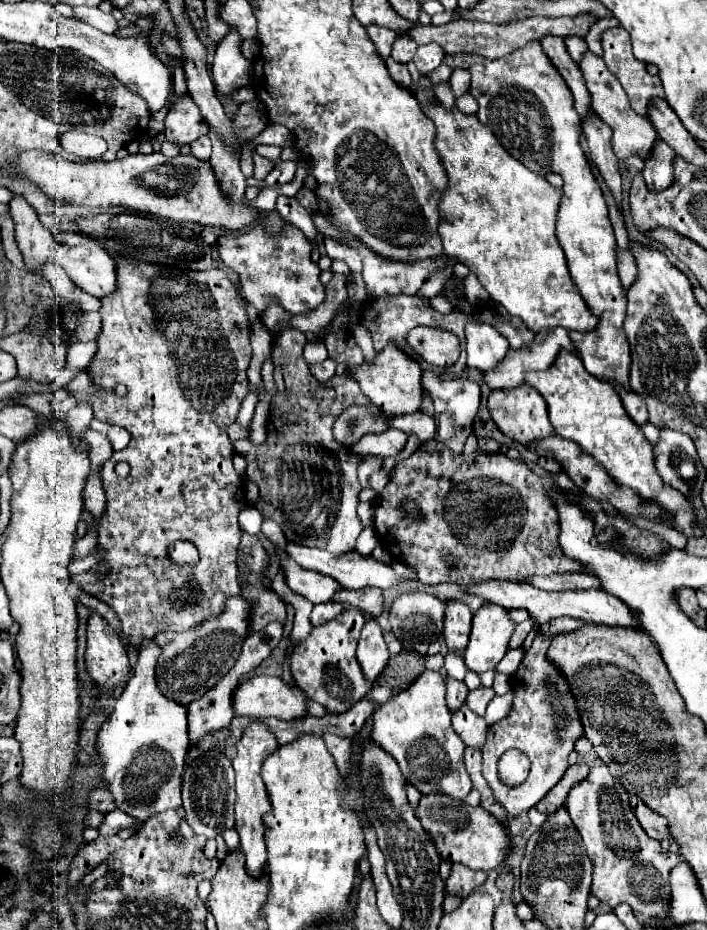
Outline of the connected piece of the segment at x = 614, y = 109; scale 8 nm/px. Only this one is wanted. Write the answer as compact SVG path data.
M593 53L585 55L585 59L579 63L581 71L583 71L583 77L587 81L587 87L589 87L589 93L593 97L593 111L601 117L601 121L605 125L611 127L613 131L613 139L611 139L611 147L617 155L619 161L627 161L629 155L637 155L641 157L643 161L647 161L655 149L655 141L659 139L657 137L657 131L653 127L653 123L649 119L645 119L643 115L637 115L631 107L629 107L629 101L627 101L627 95L621 87L621 83L615 79L615 75L611 71L607 71L605 63L601 57L595 57Z

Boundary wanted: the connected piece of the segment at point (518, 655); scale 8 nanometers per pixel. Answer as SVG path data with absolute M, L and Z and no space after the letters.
M519 647L519 649L509 649L507 655L501 659L501 673L513 675L513 673L517 671L521 659L523 659L523 647Z

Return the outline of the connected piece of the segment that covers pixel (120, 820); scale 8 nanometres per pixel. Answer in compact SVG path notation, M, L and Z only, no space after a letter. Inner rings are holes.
M113 809L113 811L109 811L109 813L103 817L103 821L99 823L97 831L99 831L99 835L109 837L109 835L117 835L121 829L125 829L125 827L129 827L129 825L135 825L133 819L129 819L129 817L123 815L121 811Z

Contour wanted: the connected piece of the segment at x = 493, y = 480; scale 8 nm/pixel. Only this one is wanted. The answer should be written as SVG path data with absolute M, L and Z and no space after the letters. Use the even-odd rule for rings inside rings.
M431 439L427 443L423 443L409 459L401 459L399 467L395 467L391 481L385 485L385 489L379 493L375 505L373 505L373 527L381 539L381 545L391 553L391 557L395 561L401 561L403 565L411 567L417 571L419 581L425 585L435 585L435 583L477 583L477 579L509 579L509 581L523 581L527 575L551 575L551 573L575 573L577 567L573 567L573 563L569 563L569 559L565 559L565 555L561 555L561 549L557 547L557 513L553 511L553 507L549 507L549 499L545 499L545 487L555 487L555 483L549 477L539 477L535 475L525 463L519 463L515 459L509 459L503 453L483 453L477 451L473 455L467 453L453 453L449 447L445 447L443 443ZM405 501L413 501L419 511L425 515L425 519L409 519L403 515L403 507ZM453 557L457 561L457 565L449 565L445 559Z

